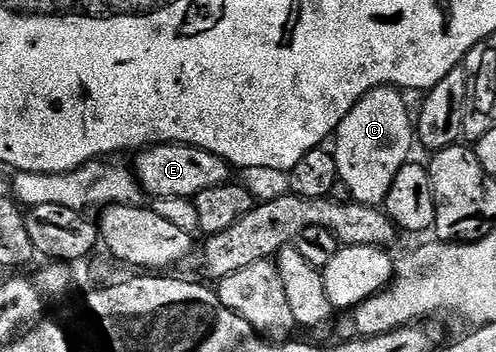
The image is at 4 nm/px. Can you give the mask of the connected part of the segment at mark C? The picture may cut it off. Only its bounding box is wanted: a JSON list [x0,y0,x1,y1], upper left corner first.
[331,85,415,204]

